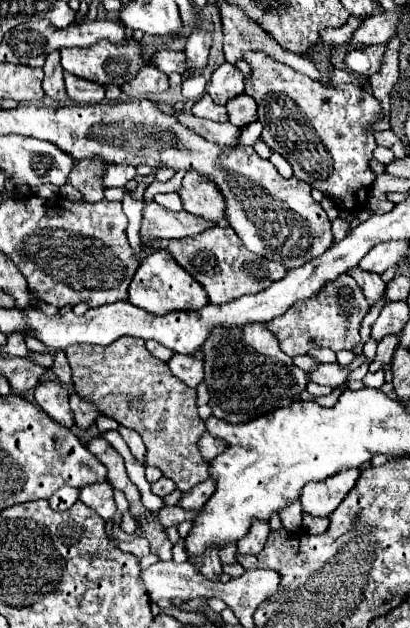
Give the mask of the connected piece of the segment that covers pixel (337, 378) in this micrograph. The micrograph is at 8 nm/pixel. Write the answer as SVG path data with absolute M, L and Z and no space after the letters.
M358 355L348 367L338 367L338 363L332 363L332 365L322 363L322 365L320 365L316 371L312 371L308 377L310 377L312 381L316 381L318 385L328 385L328 387L336 389L336 387L340 387L340 385L346 383L348 375L350 375L356 367L360 367L360 365L364 365L364 363L366 363L366 357L364 357L364 355Z

